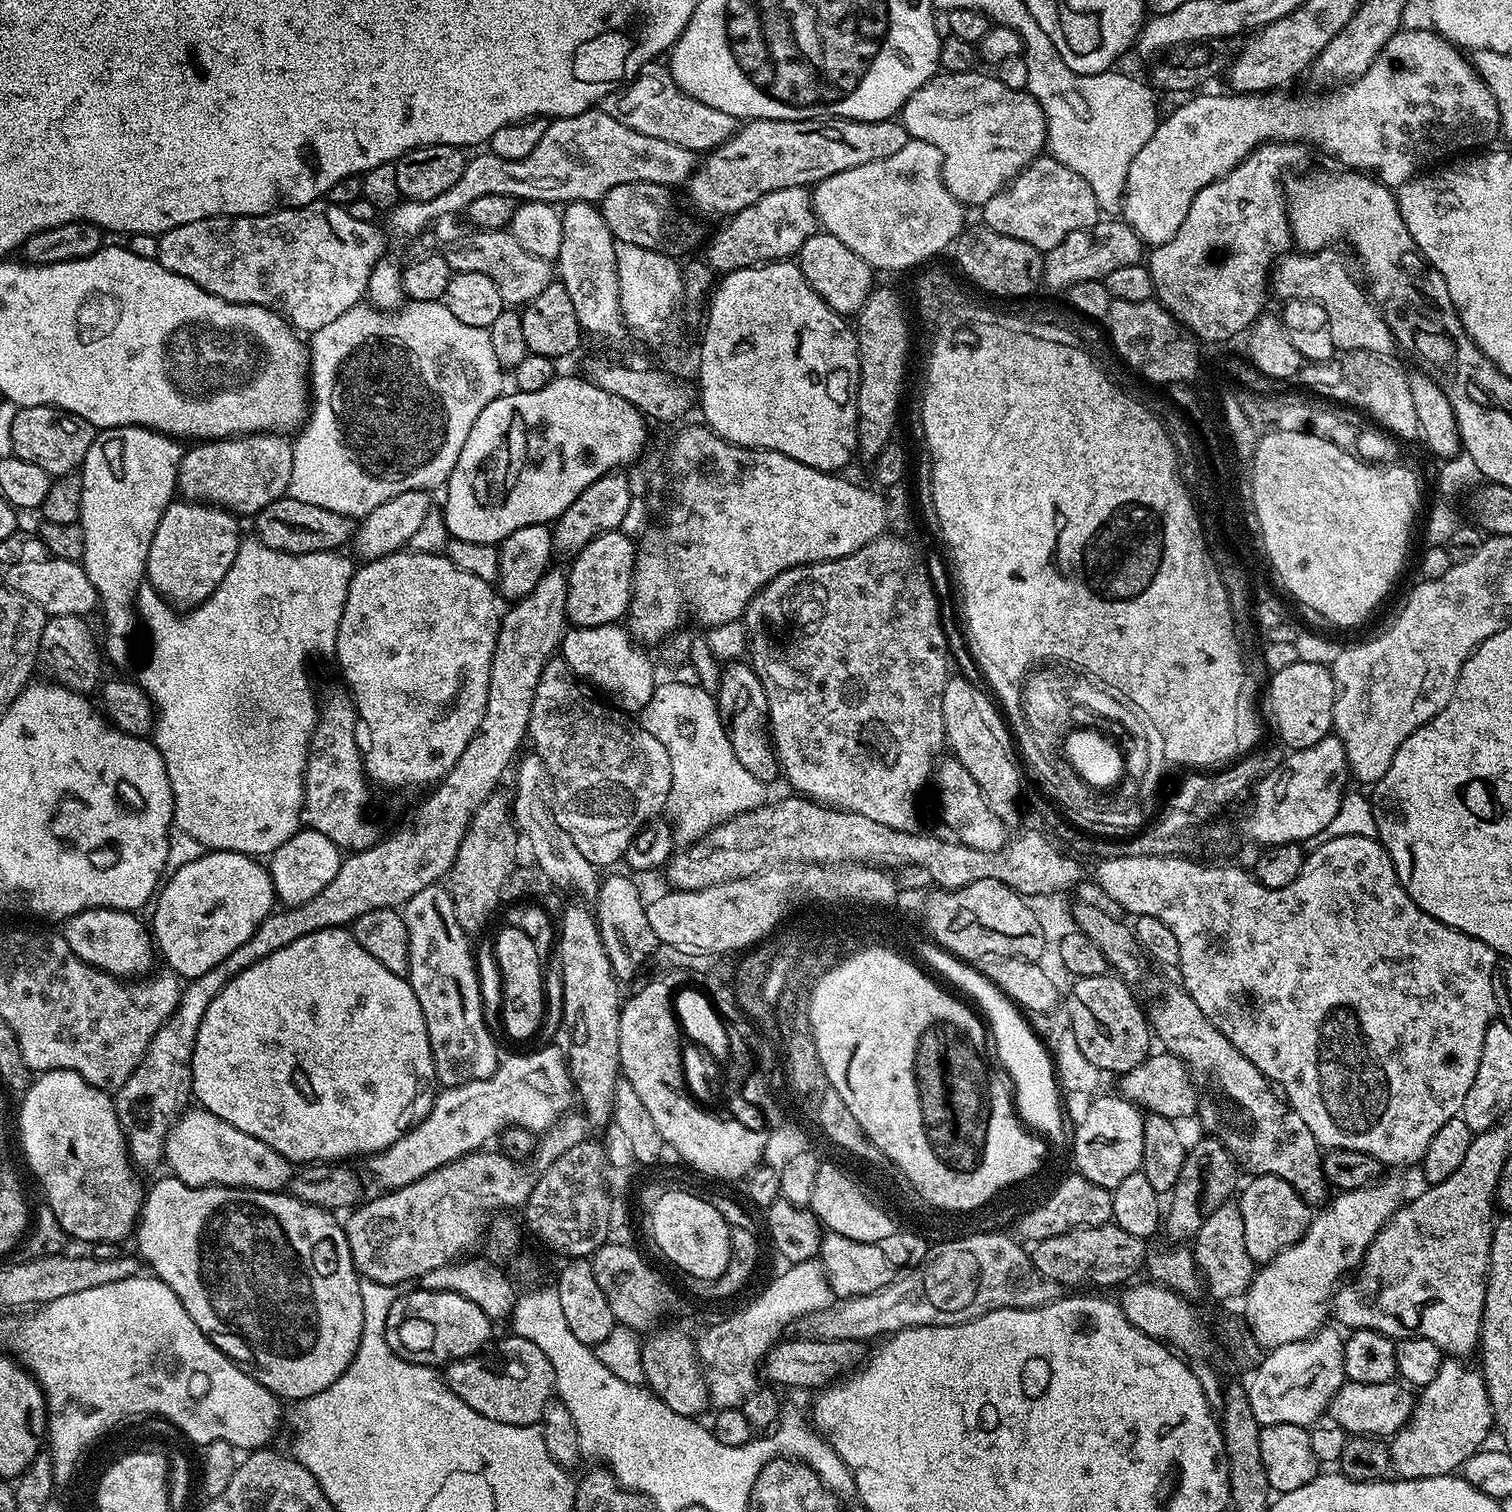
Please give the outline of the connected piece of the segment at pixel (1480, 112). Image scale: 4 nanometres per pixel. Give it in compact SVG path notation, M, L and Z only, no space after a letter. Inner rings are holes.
M1425 28L1395 32L1366 74L1345 83L1341 92L1332 92L1329 96L1316 96L1311 100L1308 96L1283 96L1283 91L1273 90L1267 94L1196 94L1185 99L1188 101L1178 105L1172 116L1165 120L1163 117L1157 123L1154 134L1150 134L1150 142L1146 142L1146 146L1134 154L1134 162L1130 162L1122 205L1124 223L1140 235L1145 245L1170 242L1170 238L1178 234L1178 226L1182 226L1182 218L1186 218L1186 210L1190 210L1190 202L1194 202L1198 190L1234 170L1238 162L1267 142L1310 140L1334 159L1341 160L1345 169L1363 170L1393 190L1440 162L1435 160L1443 156L1490 143L1495 136L1501 135L1500 111L1494 94L1461 49L1439 32Z

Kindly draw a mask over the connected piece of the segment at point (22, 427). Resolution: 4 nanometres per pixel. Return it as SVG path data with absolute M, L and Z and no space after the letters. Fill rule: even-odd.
M53 404L20 408L14 418L14 430L10 430L12 455L26 462L34 462L34 466L42 466L42 470L54 478L65 476L83 465L97 431L95 426L86 422L86 418L56 408Z

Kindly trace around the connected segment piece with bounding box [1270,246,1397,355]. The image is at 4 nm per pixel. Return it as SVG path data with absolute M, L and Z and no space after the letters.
M1329 246L1318 252L1296 250L1281 256L1270 273L1271 291L1276 291L1281 301L1292 298L1292 288L1296 288L1296 296L1316 296L1316 300L1324 300L1324 304L1328 304L1324 312L1332 312L1332 327L1336 340L1340 340L1341 353L1362 349L1389 355L1397 347L1392 328L1373 303L1365 285L1352 277L1343 254L1336 251L1340 250Z

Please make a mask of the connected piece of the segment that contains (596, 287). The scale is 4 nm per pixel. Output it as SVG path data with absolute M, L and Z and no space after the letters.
M569 201L561 211L562 243L556 259L556 272L559 283L566 286L566 292L573 303L575 317L578 318L581 329L585 333L596 334L610 340L620 339L626 325L620 306L620 291L618 290L617 260L615 258L615 236L606 226L599 207L591 201Z

